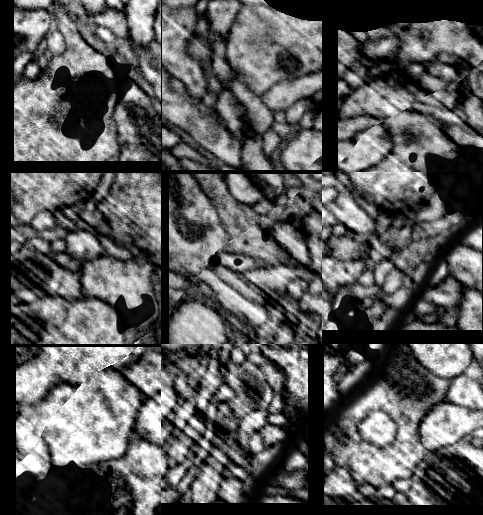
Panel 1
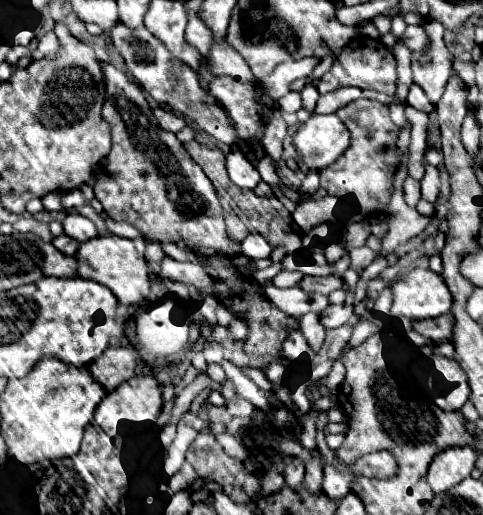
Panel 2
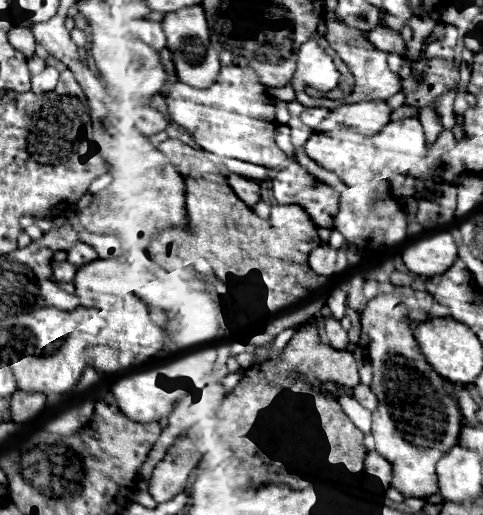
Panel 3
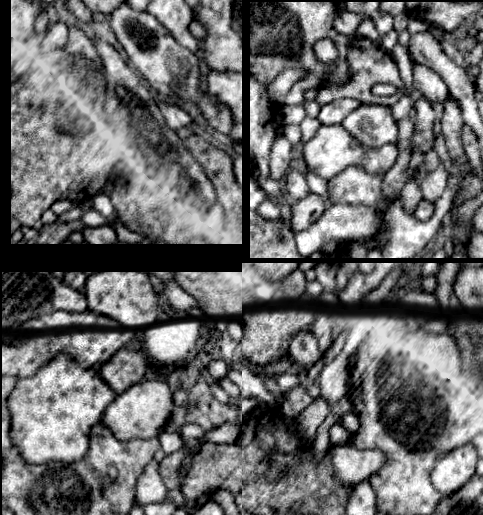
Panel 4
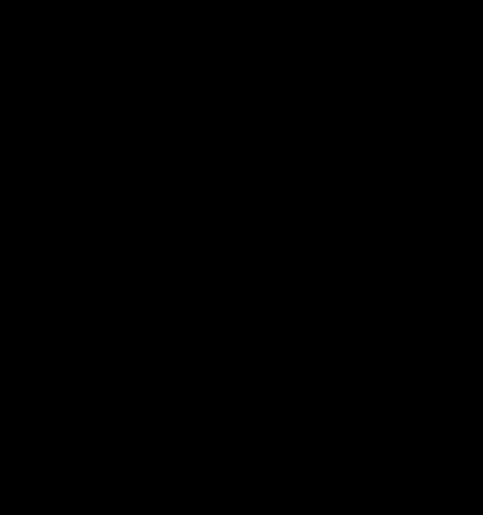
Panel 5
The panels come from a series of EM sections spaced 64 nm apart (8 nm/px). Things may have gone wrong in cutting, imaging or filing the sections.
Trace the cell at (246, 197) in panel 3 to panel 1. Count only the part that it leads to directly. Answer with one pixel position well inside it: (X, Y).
(241, 185)

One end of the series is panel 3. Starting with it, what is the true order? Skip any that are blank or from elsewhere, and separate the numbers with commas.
3, 4, 2, 1

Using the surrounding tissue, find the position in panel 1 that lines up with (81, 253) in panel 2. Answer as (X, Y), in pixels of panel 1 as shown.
(87, 270)

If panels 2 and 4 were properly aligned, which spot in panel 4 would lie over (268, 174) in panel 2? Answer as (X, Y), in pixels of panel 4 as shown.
(269, 191)

